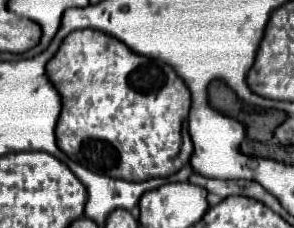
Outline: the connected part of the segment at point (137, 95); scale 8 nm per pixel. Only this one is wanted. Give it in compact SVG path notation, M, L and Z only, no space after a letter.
M74 30L60 44L56 58L46 64L46 74L62 96L62 112L56 124L56 144L80 166L96 174L144 182L158 176L166 178L188 164L192 156L192 140L188 124L184 122L190 110L190 92L168 64L134 54L120 40L98 30Z

